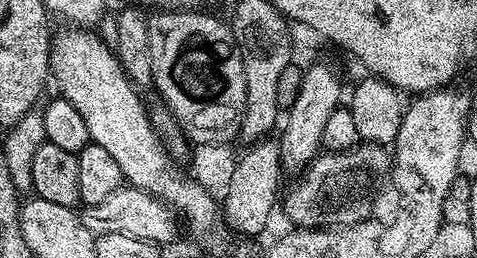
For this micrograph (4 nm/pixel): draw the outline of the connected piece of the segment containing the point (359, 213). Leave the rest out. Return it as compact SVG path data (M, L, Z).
M359 143L353 149L344 149L338 153L322 151L316 159L306 165L301 177L289 189L289 194L284 194L283 209L289 225L298 229L322 229L326 227L346 227L359 224L370 218L374 212L375 190L378 188L377 180L384 178L390 172L391 153L386 146Z

